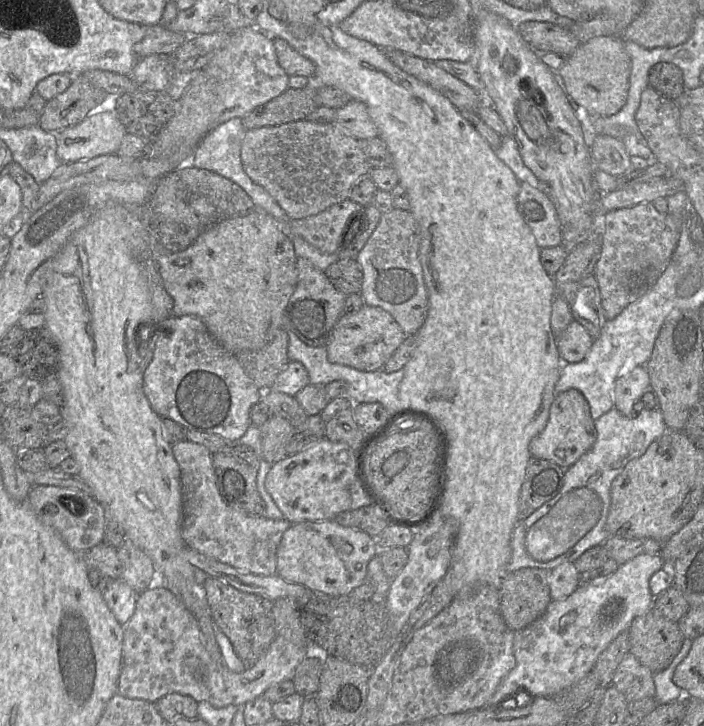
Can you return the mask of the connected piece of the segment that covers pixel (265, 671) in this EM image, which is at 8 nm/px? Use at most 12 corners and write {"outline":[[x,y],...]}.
{"outline":[[163,586],[138,594],[123,625],[117,692],[243,706],[292,680],[319,652],[276,636],[232,672],[194,615]]}

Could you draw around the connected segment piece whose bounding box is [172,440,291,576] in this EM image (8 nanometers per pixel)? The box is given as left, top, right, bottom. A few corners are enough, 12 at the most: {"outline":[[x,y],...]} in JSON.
{"outline":[[172,444],[186,546],[277,574],[291,523],[251,516],[218,490],[212,453]]}

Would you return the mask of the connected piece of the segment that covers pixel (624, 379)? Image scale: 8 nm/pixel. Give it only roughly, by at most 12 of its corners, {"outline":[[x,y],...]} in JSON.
{"outline":[[644,365],[616,380],[614,407],[630,416],[634,403],[650,387]]}

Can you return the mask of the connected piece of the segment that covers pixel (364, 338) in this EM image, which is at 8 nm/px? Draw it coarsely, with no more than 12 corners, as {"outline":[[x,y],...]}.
{"outline":[[389,312],[343,313],[326,344],[332,363],[383,369],[407,334]]}

